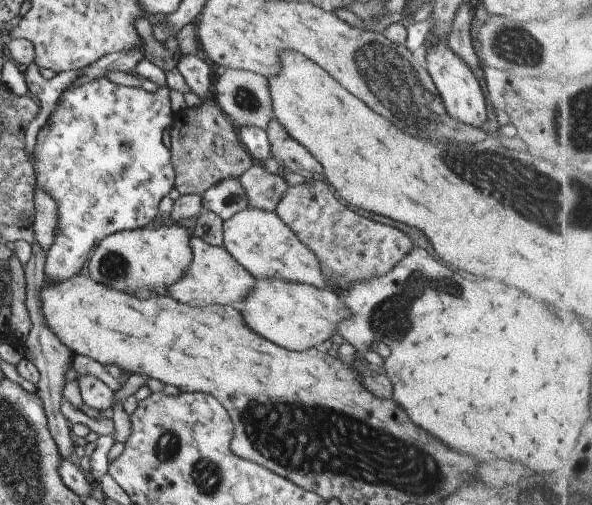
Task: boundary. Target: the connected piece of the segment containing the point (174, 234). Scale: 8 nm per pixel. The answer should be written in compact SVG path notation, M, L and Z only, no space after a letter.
M174 222L169 223L169 225L159 225L159 227L152 229L141 227L114 232L103 237L93 247L88 258L88 264L86 264L88 275L92 281L102 283L102 285L112 287L112 289L122 291L122 293L134 293L136 289L144 289L144 291L158 289L158 287L166 289L173 282L178 281L184 275L187 266L190 265L191 247L189 246L189 239L191 237L192 235L188 235L184 226L182 227Z

